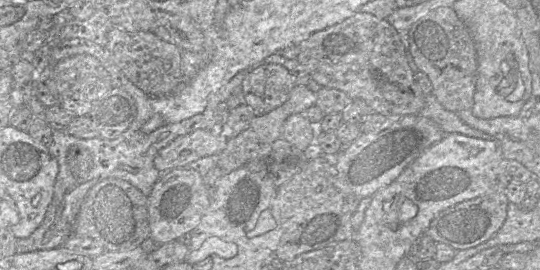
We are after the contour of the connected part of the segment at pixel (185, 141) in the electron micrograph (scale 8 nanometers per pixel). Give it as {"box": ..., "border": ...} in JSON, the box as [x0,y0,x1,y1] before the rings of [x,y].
{"box":[16,52,228,253],"border":[[[107,52],[107,59],[101,60],[102,65],[107,70],[111,77],[112,88],[119,88],[127,92],[133,99],[136,105],[136,116],[129,127],[114,139],[92,138],[80,139],[65,131],[53,130],[52,141],[49,146],[49,152],[56,158],[59,166],[58,175],[54,186],[54,194],[51,203],[47,207],[45,217],[42,223],[26,238],[19,238],[16,242],[17,253],[27,253],[37,250],[46,250],[57,248],[65,242],[65,240],[73,233],[73,224],[79,212],[80,206],[89,191],[89,189],[98,181],[105,178],[118,178],[128,181],[133,186],[142,191],[148,196],[154,184],[160,179],[163,173],[167,173],[176,168],[189,167],[205,176],[213,167],[217,166],[219,161],[219,153],[227,146],[228,139],[222,134],[215,135],[210,128],[216,124],[216,108],[219,105],[226,103],[215,100],[215,96],[211,97],[206,109],[191,118],[177,122],[165,123],[161,127],[146,134],[142,131],[144,123],[154,114],[162,114],[165,118],[171,119],[172,109],[175,108],[174,97],[165,99],[157,99],[144,93],[140,88],[135,86],[111,60]]]}

